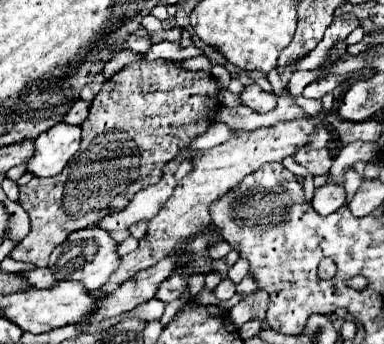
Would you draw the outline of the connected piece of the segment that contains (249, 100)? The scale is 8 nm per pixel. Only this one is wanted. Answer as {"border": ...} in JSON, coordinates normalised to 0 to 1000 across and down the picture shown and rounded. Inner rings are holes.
{"border":[[[669,244],[638,250],[633,267],[622,273],[622,291],[628,291],[633,308],[648,308],[654,320],[664,320],[674,331],[690,331],[690,326],[711,320],[716,302],[721,302],[721,279],[685,267]]]}

